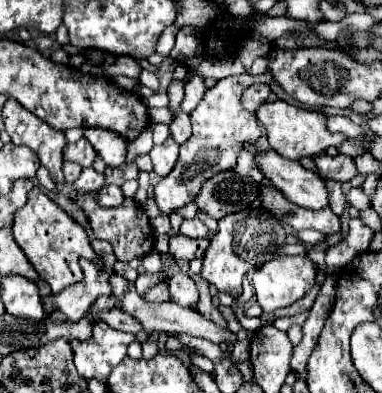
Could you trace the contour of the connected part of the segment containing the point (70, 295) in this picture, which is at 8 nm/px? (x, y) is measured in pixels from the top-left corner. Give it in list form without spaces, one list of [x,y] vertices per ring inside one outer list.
[[[92,240],[92,248],[104,260],[104,270],[100,270],[90,260],[82,260],[80,264],[84,270],[84,278],[78,284],[66,288],[62,294],[50,294],[50,296],[42,298],[42,304],[44,304],[44,310],[48,316],[54,310],[60,310],[62,314],[66,314],[68,320],[78,322],[90,310],[90,306],[96,302],[96,298],[110,296],[108,278],[112,276],[112,266],[116,262],[116,256],[112,252],[110,242],[106,242],[106,240]]]

